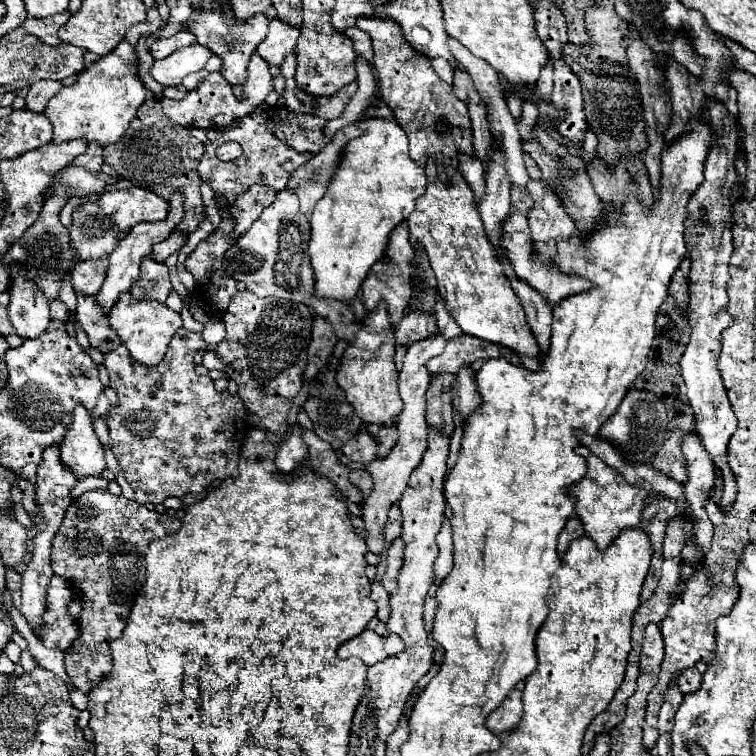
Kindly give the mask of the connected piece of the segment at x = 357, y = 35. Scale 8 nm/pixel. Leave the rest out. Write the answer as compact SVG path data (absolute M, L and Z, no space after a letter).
M351 26L349 30L345 30L345 34L353 40L355 54L361 56L361 58L365 58L367 62L371 62L373 60L373 50L371 50L371 38L369 38L369 34L363 32L363 30L359 30L357 26Z

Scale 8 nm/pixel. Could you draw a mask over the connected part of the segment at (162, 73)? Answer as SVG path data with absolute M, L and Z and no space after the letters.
M201 44L181 48L169 58L155 60L155 64L151 68L151 76L161 86L179 86L187 74L203 70L211 56L213 56L213 52Z

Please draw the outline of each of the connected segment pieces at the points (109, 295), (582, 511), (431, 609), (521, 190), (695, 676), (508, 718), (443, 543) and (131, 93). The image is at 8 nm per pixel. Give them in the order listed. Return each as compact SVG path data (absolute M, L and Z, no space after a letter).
M175 192L173 198L169 200L169 214L167 214L167 220L163 222L141 222L137 226L133 226L133 230L127 234L125 240L119 242L119 246L109 254L109 272L107 272L107 278L105 278L105 284L103 288L99 290L99 294L95 296L99 306L109 312L113 308L113 304L117 302L119 294L121 292L129 292L131 284L137 280L137 274L139 274L139 264L141 264L141 258L147 256L151 252L151 246L157 244L157 242L163 242L171 232L173 228L177 228L177 224L181 222L183 218L183 194L181 192Z
M577 446L577 454L585 456L589 472L587 476L571 488L571 494L577 498L575 512L579 514L583 526L585 526L585 536L597 542L599 550L605 550L605 546L611 544L611 540L623 530L631 526L639 526L641 522L641 512L647 506L647 492L639 486L629 484L617 470L609 468L601 458L591 454L585 446Z
M427 596L427 598L425 598L425 604L423 604L423 620L425 620L425 630L427 630L429 634L431 634L431 628L433 628L435 610L437 610L437 598Z
M513 186L511 188L511 210L507 220L501 224L501 250L505 254L505 258L511 262L515 276L523 282L527 282L533 290L537 290L551 306L557 306L561 300L581 294L585 290L593 288L593 282L579 278L575 274L563 274L561 268L555 262L541 262L535 256L533 250L533 238L531 238L531 230L527 224L527 212L533 208L533 198L527 194L527 186Z
M687 668L679 674L679 688L683 694L687 692L695 692L701 686L701 672L697 668Z
M511 690L511 694L505 698L505 702L493 710L487 716L487 728L495 734L503 734L511 728L517 726L517 722L523 716L523 702L521 702L521 692L519 690Z
M445 518L443 520L443 528L437 536L437 544L439 544L439 556L435 560L433 566L433 584L443 584L443 580L447 578L451 566L453 566L453 542L451 542L451 524Z
M121 40L113 52L101 56L91 68L77 76L73 86L61 88L47 104L45 116L53 124L53 142L65 142L73 138L97 140L101 146L113 144L125 134L129 122L137 114L137 108L145 100L145 86L137 76L137 52L127 40Z

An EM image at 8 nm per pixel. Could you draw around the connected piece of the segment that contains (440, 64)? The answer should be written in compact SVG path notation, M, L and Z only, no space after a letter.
M435 58L433 68L445 82L449 82L449 84L453 82L453 68L449 66L449 62L445 62L445 58Z

